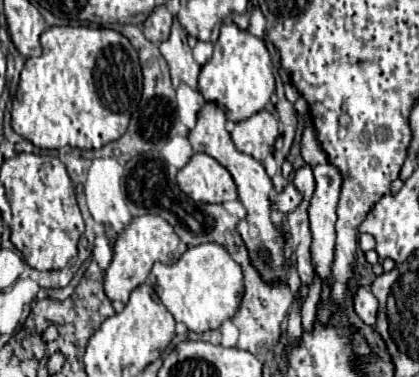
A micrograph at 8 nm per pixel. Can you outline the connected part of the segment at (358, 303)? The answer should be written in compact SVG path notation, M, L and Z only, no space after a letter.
M359 288L353 296L353 308L357 312L357 316L371 328L375 328L375 320L377 320L377 298L371 294L369 288Z

